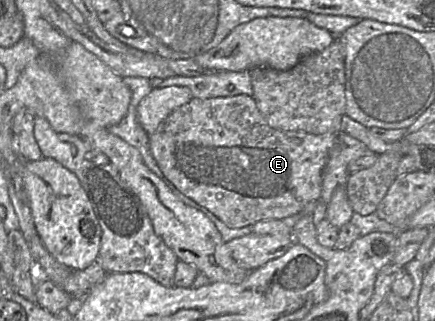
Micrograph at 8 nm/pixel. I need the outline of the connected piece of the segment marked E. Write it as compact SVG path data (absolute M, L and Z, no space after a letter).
M247 95L210 99L192 98L187 104L171 112L156 131L148 137L152 156L167 180L185 196L206 208L229 228L243 228L264 220L282 220L299 213L309 202L319 201L324 168L337 138L338 133L311 134L305 131L275 129L264 119L253 97Z

